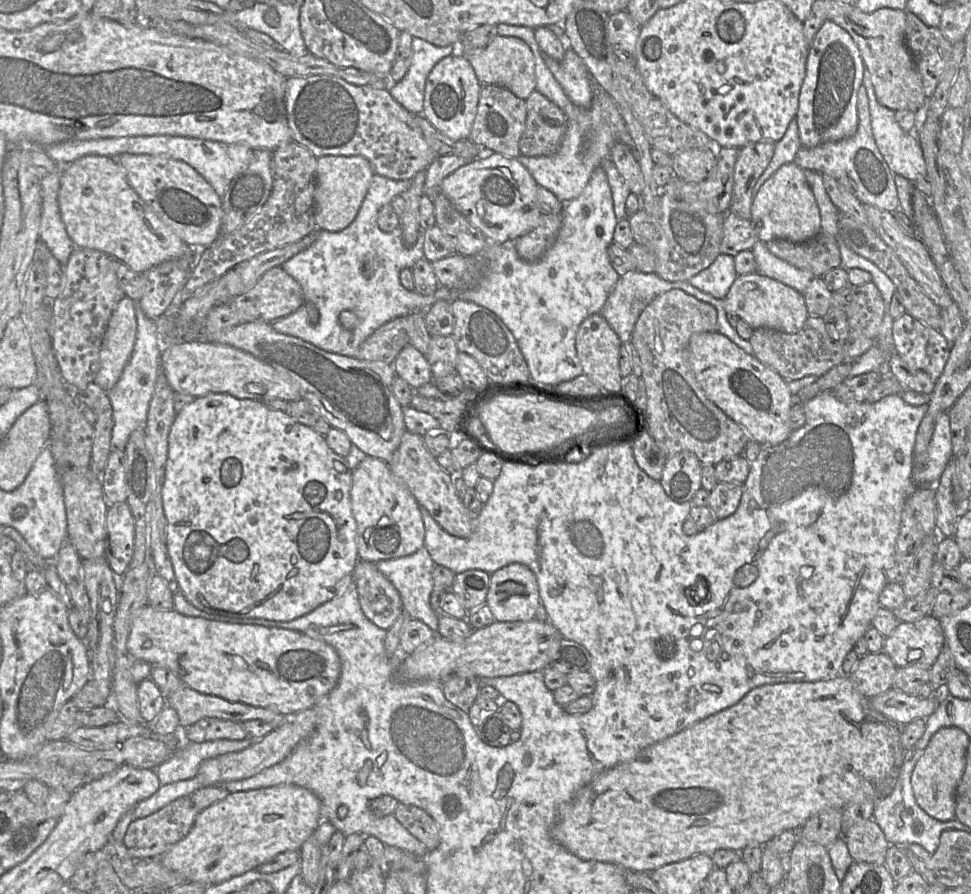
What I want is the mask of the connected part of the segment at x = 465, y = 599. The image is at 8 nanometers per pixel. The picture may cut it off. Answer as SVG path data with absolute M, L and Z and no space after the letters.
M470 569L456 574L450 590L467 610L473 611L486 603L490 574L483 570Z

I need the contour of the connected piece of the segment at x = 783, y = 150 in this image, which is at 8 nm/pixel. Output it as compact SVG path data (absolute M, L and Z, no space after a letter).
M794 118L781 140L775 143L773 157L756 182L752 192L752 199L754 199L763 183L777 171L780 166L794 161L797 151L800 148L799 128L797 120Z

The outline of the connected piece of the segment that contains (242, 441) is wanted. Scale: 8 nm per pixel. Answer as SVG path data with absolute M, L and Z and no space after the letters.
M224 393L195 397L193 402L176 414L171 426L162 488L163 509L167 520L166 545L181 592L194 607L212 615L279 622L290 622L331 600L337 594L338 582L353 572L359 560L357 525L351 510L351 484L352 470L345 457L328 446L325 436L299 423L287 413L258 400L239 399Z

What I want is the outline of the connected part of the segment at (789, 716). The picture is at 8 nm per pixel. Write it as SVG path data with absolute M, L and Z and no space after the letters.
M840 675L815 682L780 682L752 689L735 705L658 741L632 759L596 776L565 804L551 829L551 836L560 845L583 859L616 864L626 871L652 872L655 869L685 860L697 854L713 856L719 849L741 852L750 845L766 845L784 831L799 831L812 816L829 808L843 809L853 800L871 798L876 802L890 794L899 776L905 749L900 743L902 726L876 711L870 699L856 691L848 677Z

